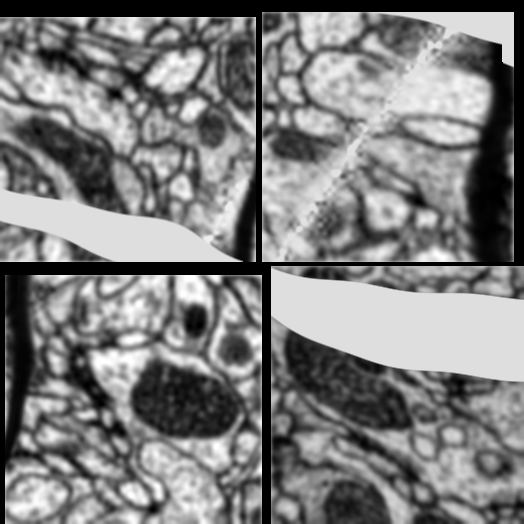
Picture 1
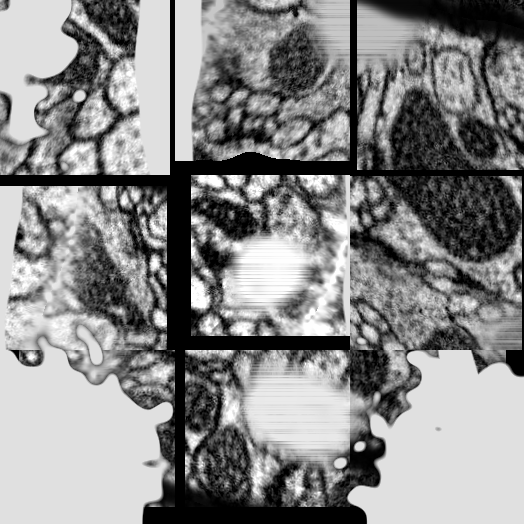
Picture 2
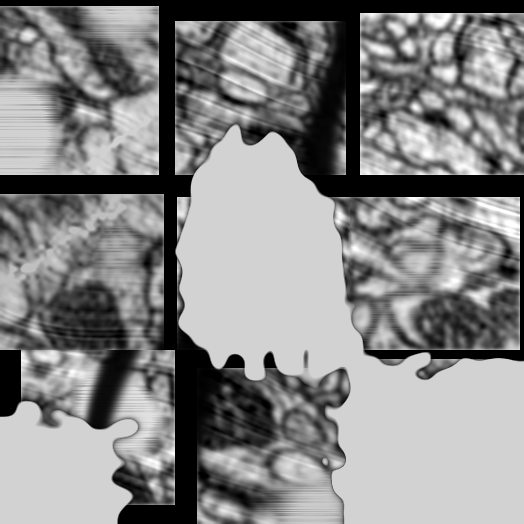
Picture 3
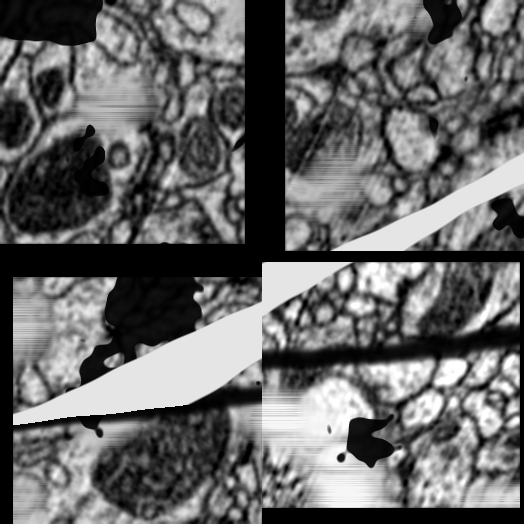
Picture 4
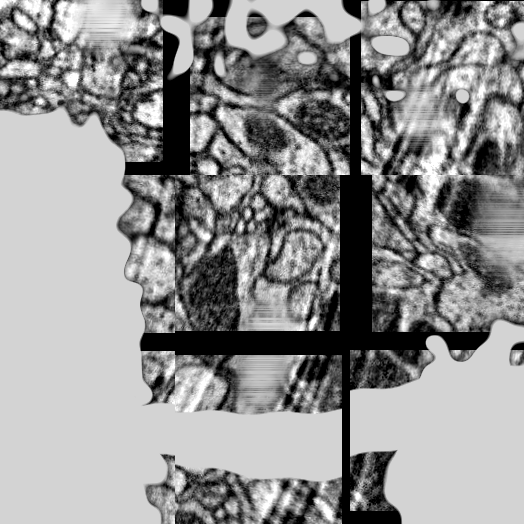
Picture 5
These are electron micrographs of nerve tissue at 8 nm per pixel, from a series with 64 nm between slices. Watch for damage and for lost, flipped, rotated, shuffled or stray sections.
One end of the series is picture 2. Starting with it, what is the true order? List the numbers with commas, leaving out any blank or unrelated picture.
2, 4, 1, 3, 5

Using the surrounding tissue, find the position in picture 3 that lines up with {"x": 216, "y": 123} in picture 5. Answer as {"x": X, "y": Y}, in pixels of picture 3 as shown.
{"x": 380, "y": 312}

